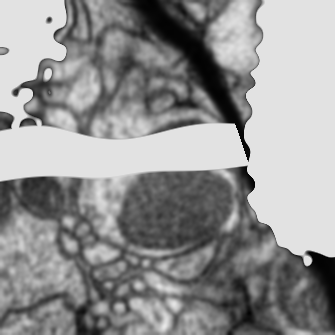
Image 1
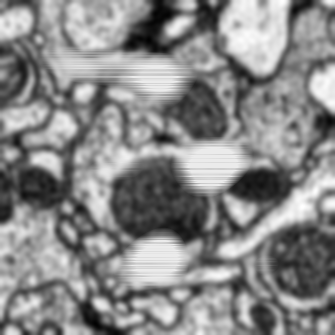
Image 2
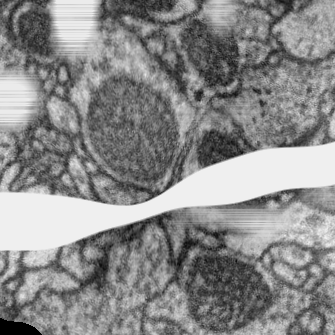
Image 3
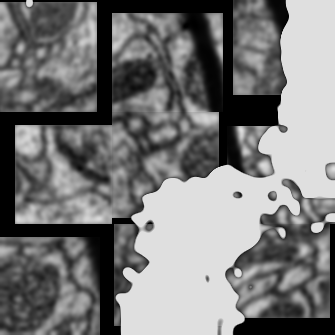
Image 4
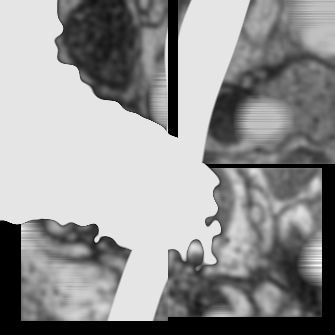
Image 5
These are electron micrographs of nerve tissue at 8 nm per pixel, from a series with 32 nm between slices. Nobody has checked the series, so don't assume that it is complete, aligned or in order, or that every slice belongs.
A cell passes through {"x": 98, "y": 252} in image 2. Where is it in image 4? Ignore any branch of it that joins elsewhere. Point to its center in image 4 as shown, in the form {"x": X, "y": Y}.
{"x": 6, "y": 81}

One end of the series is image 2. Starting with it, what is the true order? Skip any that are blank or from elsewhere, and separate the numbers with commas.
2, 1, 5, 3, 4

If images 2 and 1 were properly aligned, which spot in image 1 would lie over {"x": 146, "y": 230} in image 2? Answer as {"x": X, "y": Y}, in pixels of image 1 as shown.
{"x": 155, "y": 239}

